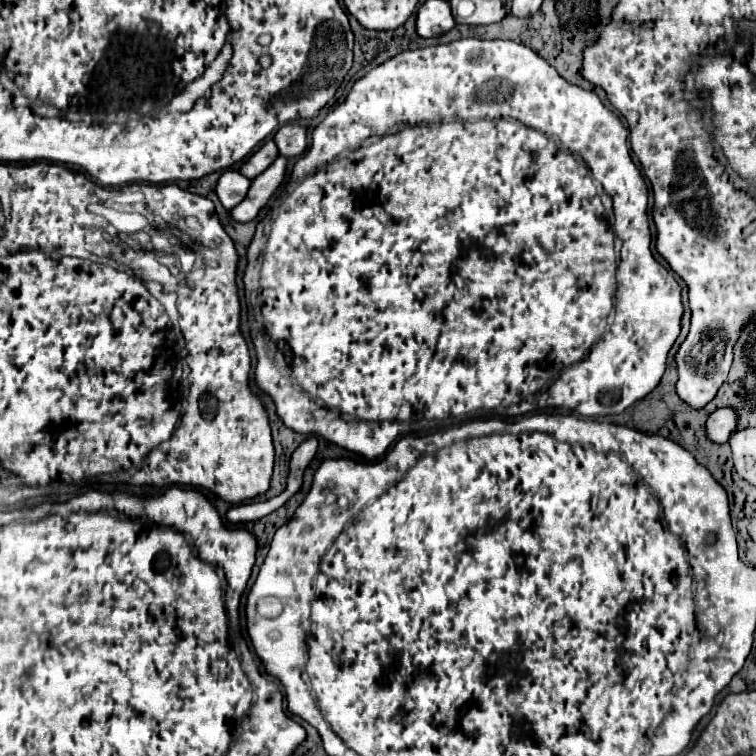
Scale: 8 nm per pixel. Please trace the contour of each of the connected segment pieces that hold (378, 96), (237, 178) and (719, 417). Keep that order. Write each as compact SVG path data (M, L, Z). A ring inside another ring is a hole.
M469 36L469 38L459 38L459 40L453 40L453 42L447 42L447 44L439 44L439 46L429 46L429 48L423 48L423 50L405 50L405 52L401 52L401 54L397 54L397 56L393 56L393 58L389 58L389 60L387 60L387 62L383 62L383 64L379 64L379 66L377 66L377 68L373 68L373 70L371 70L371 72L367 72L367 74L365 74L365 76L363 76L363 78L359 78L359 80L355 80L355 82L353 82L353 88L351 88L351 90L349 90L349 94L347 94L347 98L345 98L345 102L339 102L339 104L337 104L337 106L335 106L335 108L333 108L333 110L331 110L331 112L329 112L329 114L327 114L327 118L325 118L325 120L323 120L323 122L321 122L321 124L319 124L319 126L317 126L317 128L315 128L315 130L313 130L313 134L311 134L311 136L313 136L313 140L311 140L311 146L309 146L309 150L307 150L307 152L305 152L305 154L303 154L303 156L301 156L301 158L299 158L299 160L297 160L297 164L295 164L295 170L293 170L293 190L289 190L289 192L287 192L287 194L285 194L285 196L283 196L283 202L281 202L281 206L279 206L279 212L277 212L277 218L275 218L275 220L273 220L273 224L271 224L271 232L269 232L269 236L267 236L267 244L265 244L265 250L263 250L263 254L261 254L261 256L259 256L259 242L257 242L257 240L253 240L253 244L251 244L251 246L249 246L249 250L247 250L247 268L245 268L245 274L243 274L243 282L244 282L244 289L245 289L245 300L246 300L246 303L247 303L247 304L248 304L248 305L249 305L249 306L252 306L252 307L253 307L253 312L255 312L255 314L253 314L253 322L255 322L255 324L251 324L251 340L253 340L253 346L255 346L255 352L257 352L257 366L255 366L255 384L257 384L257 388L259 388L259 390L261 390L261 392L263 392L263 394L267 394L267 396L271 396L271 398L273 398L273 402L275 402L275 410L277 410L277 416L279 416L279 418L281 418L281 420L283 420L283 424L285 424L285 426L287 426L287 428L291 428L291 430L293 430L293 432L299 432L299 434L317 434L317 436L323 436L323 438L325 438L325 440L327 440L327 442L331 442L331 444L335 444L335 446L339 446L339 448L345 448L345 450L347 450L347 452L353 452L353 454L357 454L357 456L361 456L361 458L365 458L365 460L375 460L375 458L379 458L379 456L383 456L383 454L385 454L385 450L387 450L387 448L389 448L389 444L391 444L391 442L393 442L393 440L395 440L395 438L399 438L399 436L401 436L401 434L415 434L415 436L423 436L423 434L431 434L431 430L433 430L433 428L435 428L435 420L447 420L447 418L457 418L457 416L467 416L467 414L473 414L473 412L477 412L477 410L487 410L487 412L491 412L491 414L495 414L495 416L503 416L503 418L507 418L507 414L509 414L509 416L521 416L521 414L527 414L527 412L533 412L533 410L537 410L537 408L539 408L539 410L545 410L545 408L559 408L559 410L569 410L569 412L577 412L577 414L581 414L581 416L583 416L583 418L595 418L595 416L615 416L615 414L621 414L621 412L623 412L623 410L625 410L625 408L629 408L629 406L631 406L631 404L635 404L635 402L637 402L637 400L641 400L641 398L645 398L645 394L649 394L649 392L651 392L651 390L655 390L655 388L657 388L657 384L659 384L659 380L661 380L661 376L663 376L663 372L665 372L665 360L667 360L667 354L669 354L669 350L671 350L671 346L673 346L673 344L675 344L675 340L677 340L677 336L679 336L679 332L681 332L681 314L683 314L683 306L681 306L681 288L679 288L679 284L677 284L677 282L675 282L675 278L673 278L673 274L671 274L671 272L669 272L669 270L665 270L665 268L663 268L663 266L661 266L661 264L659 264L659 262L657 262L657 260L655 260L655 258L653 258L653 254L651 254L651 250L649 250L649 246L651 246L651 232L649 232L649 218L647 218L647 186L645 186L645 182L643 182L643 178L641 178L641 174L639 174L639 170L637 170L637 166L635 166L635 164L633 164L633 160L631 160L631 156L629 156L629 146L627 146L627 136L629 136L629 130L627 130L627 128L625 128L625 126L621 126L621 120L619 120L619 118L617 118L617 114L613 114L613 112L611 112L611 110L609 110L609 108L605 108L605 106L603 106L603 102L601 102L601 100L599 100L599 98L597 98L597 94L595 94L595 92L589 92L589 90L583 90L583 88L579 88L579 86L575 86L575 84L569 84L569 82L567 82L567 80L565 80L565 78L561 78L561 76L559 76L559 72L557 72L557 70L555 70L555 68L553 68L553 66L549 66L549 64L547 64L547 62L545 62L545 60L543 60L543 58L539 58L539 56L537 56L537 54L535 54L535 52L533 52L533 50L531 50L531 48L529 48L529 46L525 46L525 44L519 44L519 42L513 42L513 40L499 40L499 38L495 38L495 40L481 40L481 38L473 38L473 36ZM521 60L525 60L525 72L517 72L517 66L521 66L521 64L523 64L523 62L521 62ZM593 179L594 179L594 180L596 180L596 181L599 181L599 182L601 182L601 184L603 184L603 188L605 188L605 192L607 192L607 194L611 194L611 198L613 198L613 212L615 212L615 234L617 234L617 236L619 236L619 238L621 238L621 240L623 240L623 248L621 248L621 252L619 252L619 264L617 264L617 256L615 256L615 234L613 234L613 228L611 228L611 222L609 222L609 220L605 220L605 208L603 208L603 204L601 204L601 200L599 200L599 196L597 196L597 190L595 190L595 184L593 184ZM613 308L615 308L615 322L613 322L613 324L611 324L611 328L609 328L609 332L607 332L607 334L605 334L605 328L607 328L607 316L609 316L609 314L611 314L611 310L613 310ZM305 392L307 392L307 394L309 394L309 396L315 396L315 398L321 398L321 400L323 400L323 404L325 404L325 408L319 408L319 406L315 406L315 402L313 402L313 400L311 400L311 398L309 398L309 396L307 396L307 394L305 394Z
M225 170L221 174L221 178L219 178L219 182L217 182L215 192L217 192L221 204L227 210L231 210L233 206L237 206L245 198L245 194L249 190L249 184L251 184L251 180L245 178L245 176L241 176L239 172Z
M719 408L713 414L709 414L705 422L705 436L711 442L723 444L729 440L735 424L737 424L737 414L731 408Z

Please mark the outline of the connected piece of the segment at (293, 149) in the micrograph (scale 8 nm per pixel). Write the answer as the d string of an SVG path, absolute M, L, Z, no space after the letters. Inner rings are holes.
M287 124L287 126L281 126L275 134L275 144L279 148L279 154L285 156L285 158L291 158L291 156L299 156L305 152L307 148L307 132L303 126L299 124Z

